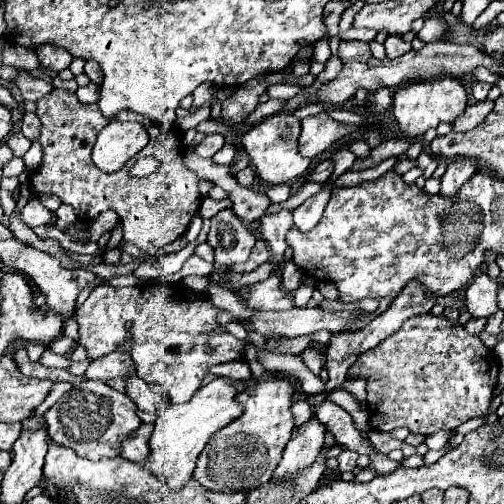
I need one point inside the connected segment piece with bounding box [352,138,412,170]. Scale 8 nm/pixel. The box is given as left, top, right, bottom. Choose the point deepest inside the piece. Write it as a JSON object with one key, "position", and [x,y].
{"position":[388,148]}

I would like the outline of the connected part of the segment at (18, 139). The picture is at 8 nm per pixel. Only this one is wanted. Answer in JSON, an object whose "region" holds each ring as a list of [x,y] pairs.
{"region":[[[14,132],[14,134],[8,138],[6,144],[8,144],[10,150],[14,152],[14,156],[24,156],[24,154],[28,152],[28,148],[30,148],[30,140],[28,140],[22,132]]]}

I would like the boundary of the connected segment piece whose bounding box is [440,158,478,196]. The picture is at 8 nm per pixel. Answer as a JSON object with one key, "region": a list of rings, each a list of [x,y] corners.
{"region":[[[456,158],[448,164],[446,174],[442,176],[442,192],[446,196],[454,196],[458,192],[458,188],[476,172],[476,162],[474,160],[464,160],[464,158]]]}

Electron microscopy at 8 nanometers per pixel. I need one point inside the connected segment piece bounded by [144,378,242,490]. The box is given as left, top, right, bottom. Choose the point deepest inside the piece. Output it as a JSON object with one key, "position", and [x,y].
{"position":[182,430]}

